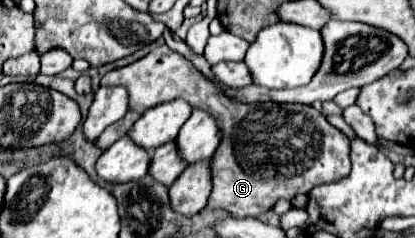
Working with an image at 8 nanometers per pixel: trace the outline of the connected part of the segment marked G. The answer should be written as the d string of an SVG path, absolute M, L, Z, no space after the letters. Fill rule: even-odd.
M165 44L153 48L145 58L107 72L101 78L107 86L125 86L129 90L131 110L143 114L155 104L163 104L175 98L187 100L193 108L203 108L217 118L223 132L223 140L211 160L213 192L209 208L223 208L235 218L257 216L273 208L279 198L293 198L295 194L307 194L317 182L337 182L351 170L349 162L349 138L327 122L327 118L305 104L237 104L225 98L215 86L201 76L193 66ZM255 154L259 160L257 170L251 164L243 168Z

